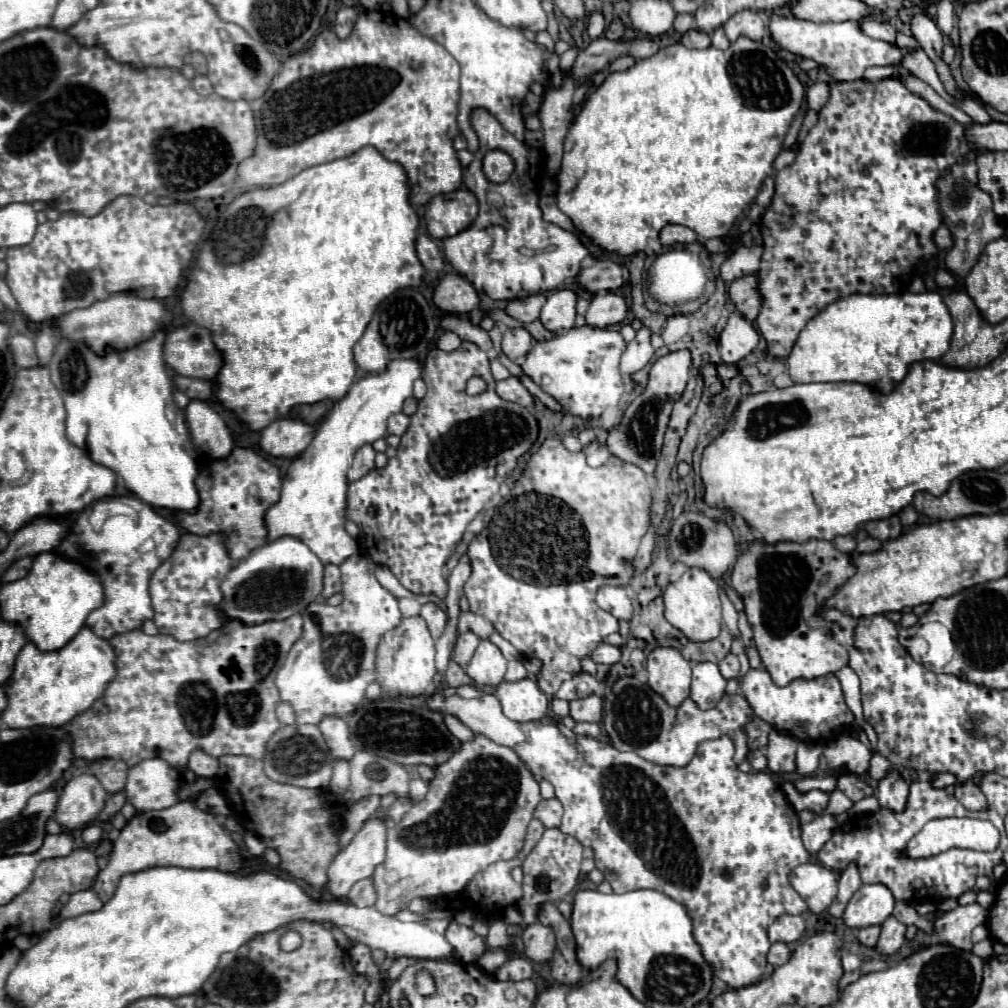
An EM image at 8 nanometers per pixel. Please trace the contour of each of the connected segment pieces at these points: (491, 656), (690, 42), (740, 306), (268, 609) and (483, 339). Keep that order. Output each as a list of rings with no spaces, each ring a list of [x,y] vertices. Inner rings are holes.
[[[481,640],[473,658],[465,666],[465,672],[477,686],[499,686],[503,682],[505,668],[507,660],[501,650],[489,640]]]
[[[689,30],[689,32],[683,36],[683,44],[685,44],[687,48],[709,48],[709,46],[711,46],[711,36],[699,34],[697,30]]]
[[[745,276],[735,280],[729,286],[729,296],[735,304],[735,310],[749,322],[753,322],[759,314],[761,308],[761,296],[757,290],[757,278],[755,276]]]
[[[283,536],[253,550],[221,584],[223,600],[221,610],[227,618],[243,624],[263,624],[269,620],[285,620],[297,612],[303,612],[315,602],[323,588],[323,564],[319,558],[297,538]]]
[[[445,316],[441,320],[441,326],[445,330],[451,330],[455,334],[459,334],[461,340],[467,340],[467,342],[475,342],[479,348],[483,350],[491,350],[491,340],[487,336],[487,332],[475,324],[471,324],[469,320],[461,320],[457,316]]]

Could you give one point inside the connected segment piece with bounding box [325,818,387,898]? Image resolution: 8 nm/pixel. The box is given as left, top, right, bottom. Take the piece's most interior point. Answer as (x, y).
(356, 862)

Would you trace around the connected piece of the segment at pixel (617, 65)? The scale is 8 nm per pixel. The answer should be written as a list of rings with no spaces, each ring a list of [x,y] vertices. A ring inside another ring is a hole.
[[[619,56],[615,58],[611,64],[609,64],[609,72],[619,72],[619,70],[627,70],[635,64],[635,58],[633,56]]]

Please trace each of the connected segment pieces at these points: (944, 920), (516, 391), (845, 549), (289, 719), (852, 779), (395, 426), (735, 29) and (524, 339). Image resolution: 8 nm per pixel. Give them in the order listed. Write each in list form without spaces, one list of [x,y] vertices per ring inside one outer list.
[[[977,902],[969,906],[957,906],[951,912],[941,914],[933,928],[939,936],[939,942],[963,952],[971,952],[971,930],[979,924],[983,924],[987,918],[987,910],[981,908]]]
[[[515,376],[497,382],[495,392],[499,398],[503,398],[507,402],[515,402],[519,406],[529,406],[529,408],[533,406],[533,396],[527,392],[527,388],[521,384],[521,380]]]
[[[837,536],[833,540],[833,546],[843,554],[853,554],[855,552],[855,538],[853,536]]]
[[[281,702],[277,706],[277,720],[281,726],[287,726],[287,724],[295,724],[295,712],[291,710],[291,706],[287,702]]]
[[[841,774],[839,780],[837,780],[837,788],[841,792],[845,792],[853,802],[857,802],[857,800],[873,794],[873,788],[863,778],[853,776],[853,774]]]
[[[399,412],[399,414],[393,414],[393,416],[389,418],[389,426],[387,426],[387,430],[389,430],[389,434],[403,436],[403,434],[407,432],[409,424],[411,424],[409,416],[405,416],[405,414],[401,414],[401,412]]]
[[[743,10],[727,20],[723,26],[729,42],[735,42],[739,36],[747,36],[751,40],[761,40],[765,34],[765,24],[759,18],[759,14],[753,14],[749,10]]]
[[[511,328],[503,334],[503,342],[501,342],[501,348],[503,348],[503,354],[517,362],[517,360],[523,360],[527,356],[527,352],[531,350],[531,334],[525,330],[525,328]]]

